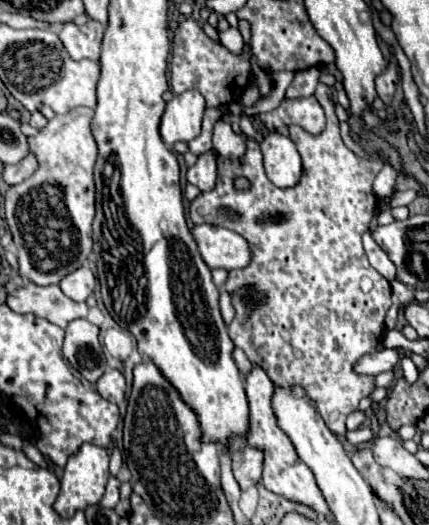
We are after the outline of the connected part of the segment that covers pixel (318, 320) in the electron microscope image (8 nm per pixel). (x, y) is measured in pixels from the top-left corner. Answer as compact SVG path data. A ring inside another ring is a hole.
M319 84L315 96L317 96L319 104L321 104L323 110L325 110L327 128L325 128L325 132L313 136L313 134L305 132L305 130L299 128L299 126L291 126L291 128L293 128L291 134L297 134L297 150L303 154L303 176L301 176L301 180L299 180L297 186L285 188L285 190L273 186L273 184L269 182L269 178L265 176L265 170L257 168L257 164L253 162L253 152L247 152L247 154L245 154L243 158L239 158L239 160L219 158L219 160L217 160L219 178L217 178L215 188L209 190L209 192L201 192L201 194L195 198L195 200L191 202L191 208L193 208L193 210L189 208L189 214L193 212L193 214L191 214L193 224L203 224L203 222L207 222L207 224L223 226L223 228L229 228L229 230L241 234L241 236L249 242L249 248L251 248L251 252L253 252L251 264L245 266L245 268L241 268L241 270L231 270L231 272L229 272L229 278L227 278L227 282L225 282L225 290L231 294L233 306L235 306L235 312L237 312L237 314L235 314L235 320L229 324L229 334L231 334L235 346L241 348L253 364L261 366L261 368L267 372L267 376L271 378L273 384L277 384L277 386L303 386L303 388L307 390L309 398L315 400L315 404L317 404L317 408L319 408L319 414L323 416L327 428L329 428L333 434L345 434L345 432L347 432L347 430L345 430L345 418L359 406L361 398L369 396L369 394L375 390L375 378L373 378L373 376L361 376L361 374L353 372L353 364L357 362L357 358L361 358L363 354L369 354L369 352L373 352L373 350L377 348L379 338L383 336L383 330L385 330L385 314L387 314L387 310L389 310L389 306L391 306L390 282L387 282L387 280L369 264L367 254L365 254L365 250L363 250L363 242L361 242L361 236L363 236L363 232L367 230L367 226L369 226L369 222L371 222L371 218L375 216L377 206L379 206L377 196L375 196L375 192L373 192L373 180L375 180L377 172L383 168L383 164L381 164L379 160L363 160L363 158L355 156L355 154L343 144L343 140L341 140L341 136L339 136L339 120L337 120L337 116L335 116L335 104L333 104L333 100L331 100L331 90L329 90L329 86ZM241 176L251 182L251 186L249 186L247 190L237 190L237 188L235 188L235 178L241 178ZM221 208L223 208L223 210L229 210L229 212L235 212L235 214L239 214L241 218L221 218ZM291 316L293 316L293 344L275 344L275 342L281 342L281 340L291 338L291 328L289 328L289 324L287 324L287 322L291 320Z

